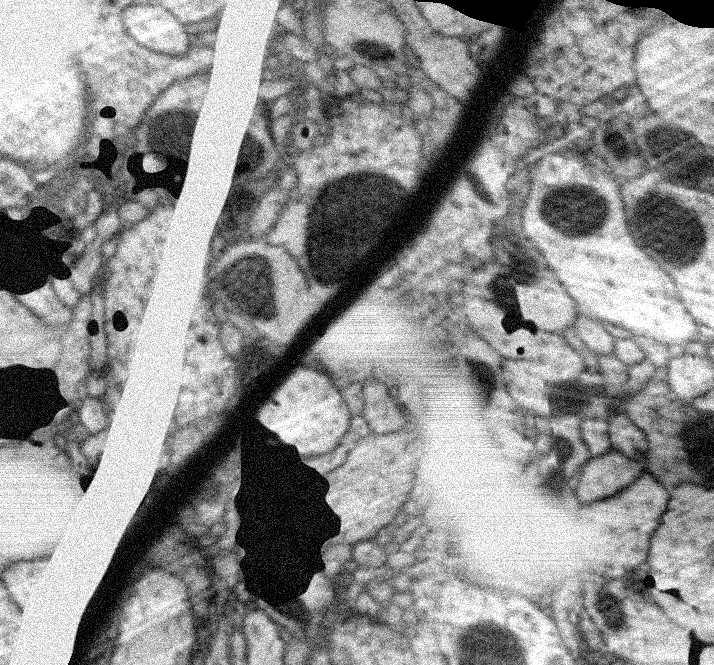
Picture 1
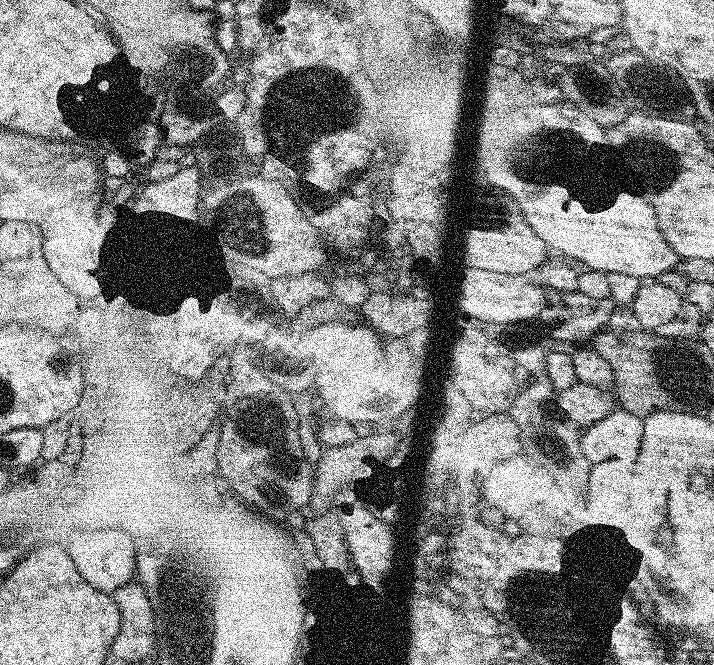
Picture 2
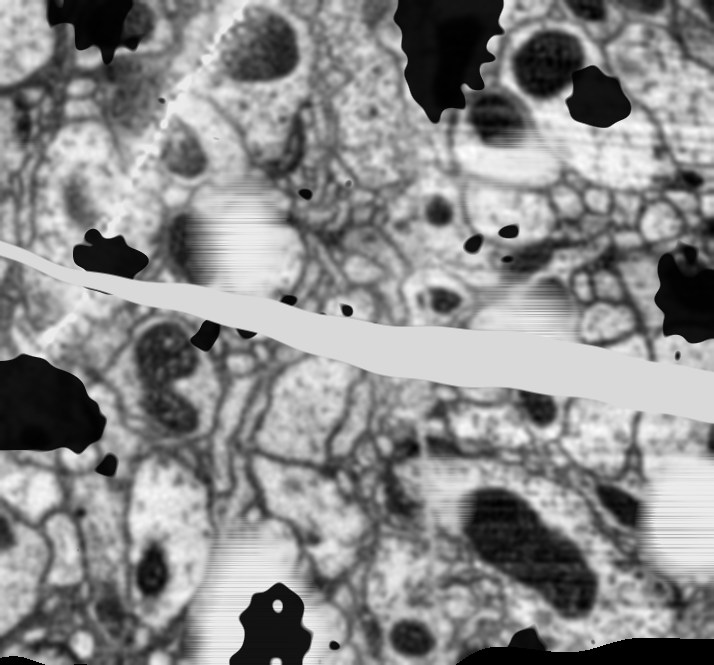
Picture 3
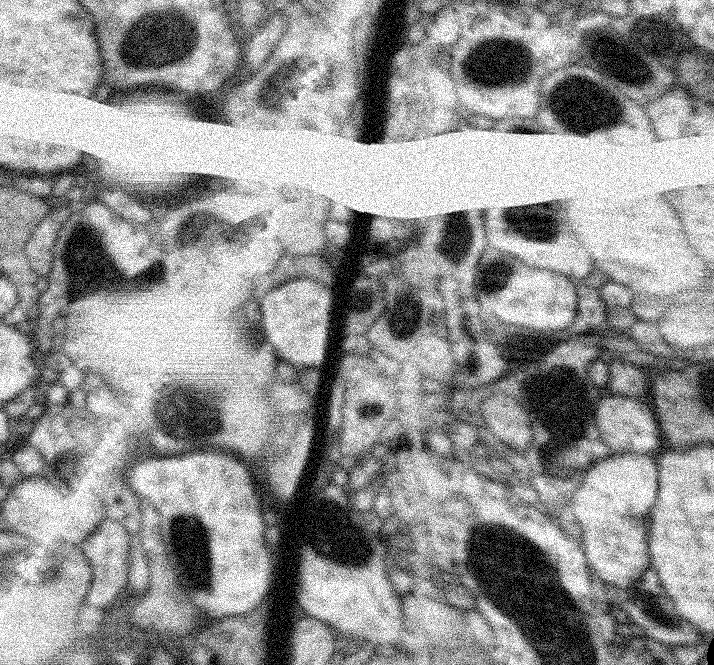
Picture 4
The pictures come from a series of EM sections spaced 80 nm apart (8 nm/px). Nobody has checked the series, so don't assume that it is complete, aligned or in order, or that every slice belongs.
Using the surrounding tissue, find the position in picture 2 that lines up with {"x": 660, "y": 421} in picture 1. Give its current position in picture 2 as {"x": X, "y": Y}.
{"x": 623, "y": 349}

